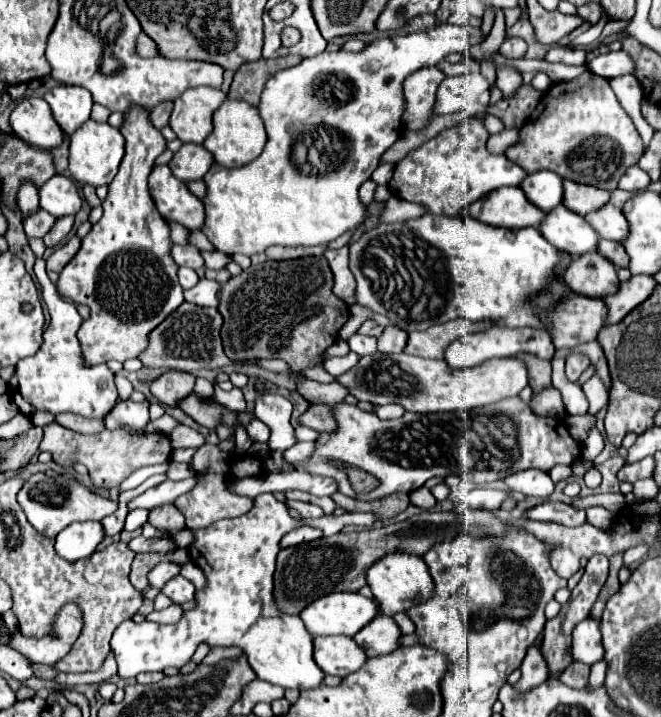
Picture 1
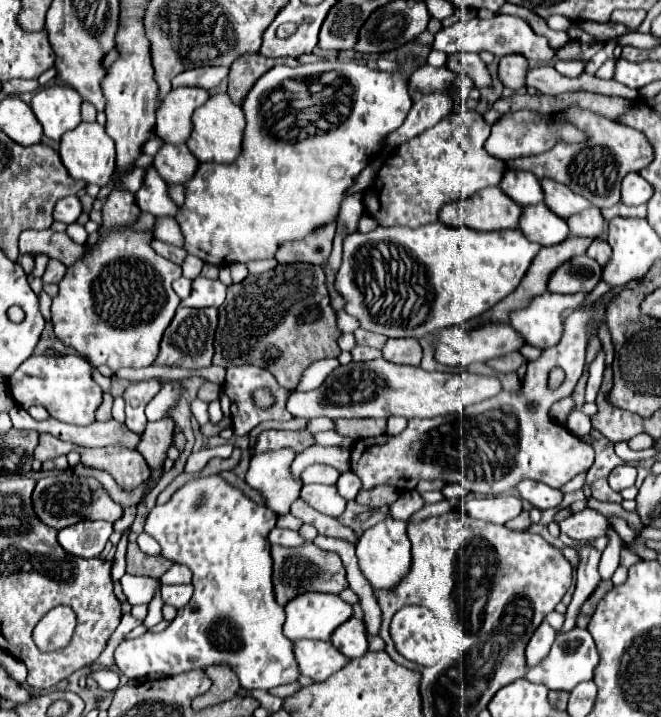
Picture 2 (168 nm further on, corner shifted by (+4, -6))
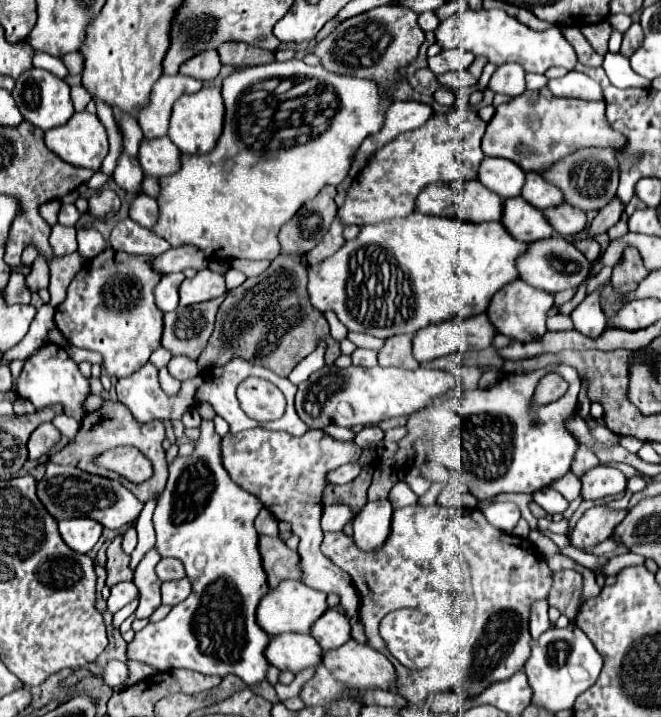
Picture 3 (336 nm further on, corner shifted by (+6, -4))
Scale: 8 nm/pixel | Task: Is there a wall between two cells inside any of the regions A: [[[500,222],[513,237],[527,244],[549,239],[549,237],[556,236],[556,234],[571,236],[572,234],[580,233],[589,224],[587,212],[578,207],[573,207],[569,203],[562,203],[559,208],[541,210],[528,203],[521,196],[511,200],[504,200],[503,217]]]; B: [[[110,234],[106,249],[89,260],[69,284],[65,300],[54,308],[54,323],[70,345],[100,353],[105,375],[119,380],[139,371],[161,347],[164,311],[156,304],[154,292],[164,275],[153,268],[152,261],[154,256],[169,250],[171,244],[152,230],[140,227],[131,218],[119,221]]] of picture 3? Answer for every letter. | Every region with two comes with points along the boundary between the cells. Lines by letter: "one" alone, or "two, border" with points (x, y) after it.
A: two, border (543, 210), (542, 212), (556, 233)
B: two, border (107, 245), (119, 251), (150, 254), (153, 256)

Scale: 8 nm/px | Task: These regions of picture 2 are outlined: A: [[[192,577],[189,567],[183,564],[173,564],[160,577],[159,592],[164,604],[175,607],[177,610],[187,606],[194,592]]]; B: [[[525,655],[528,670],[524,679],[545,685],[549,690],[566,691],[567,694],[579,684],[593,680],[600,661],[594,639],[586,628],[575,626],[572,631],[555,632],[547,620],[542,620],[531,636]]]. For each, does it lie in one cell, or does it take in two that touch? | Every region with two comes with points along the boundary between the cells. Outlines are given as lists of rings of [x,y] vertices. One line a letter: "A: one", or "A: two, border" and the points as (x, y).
A: two, border (191, 584), (163, 583), (161, 585)
B: two, border (558, 632), (548, 653), (535, 665), (528, 668)

